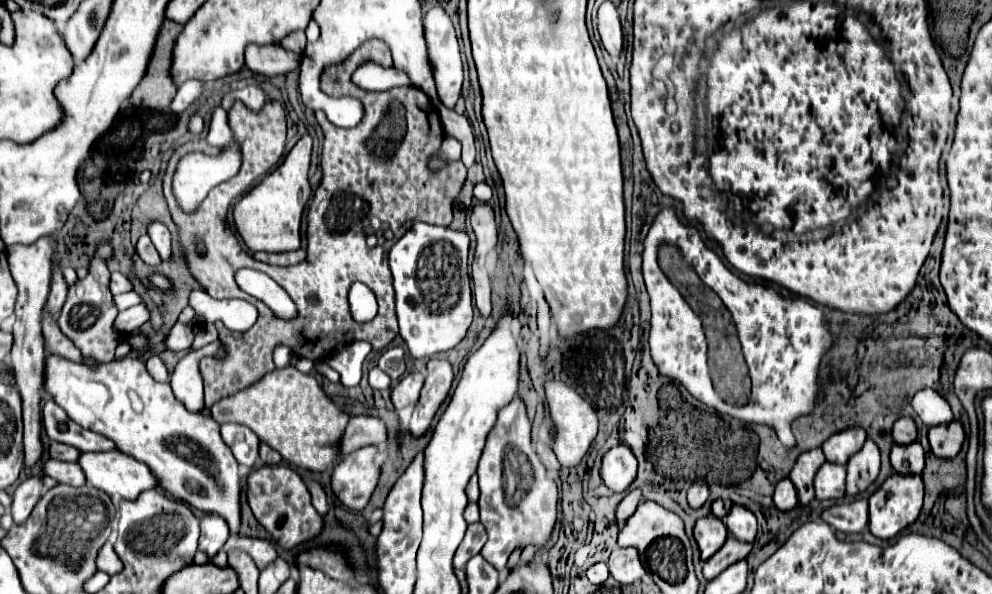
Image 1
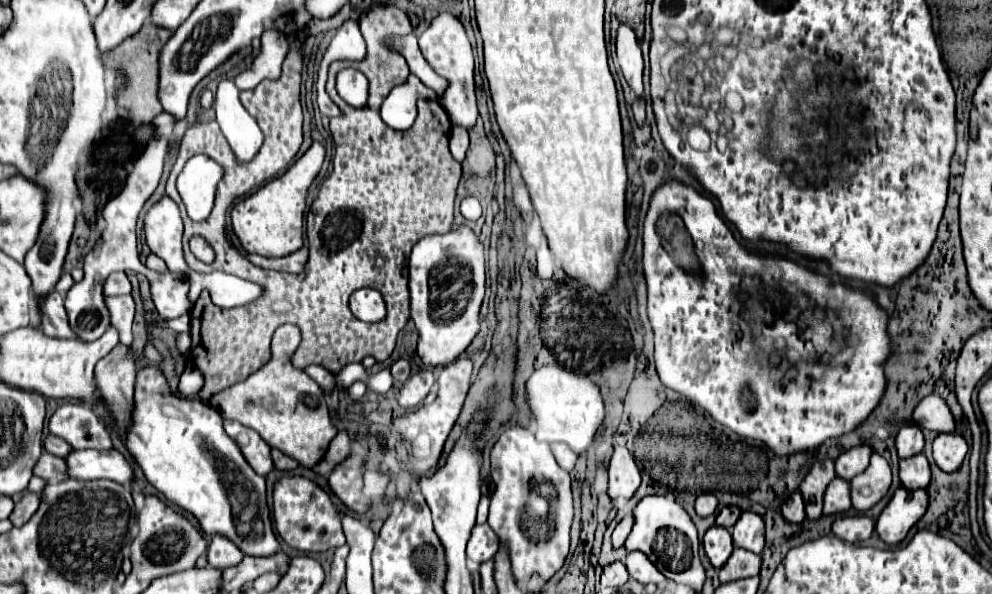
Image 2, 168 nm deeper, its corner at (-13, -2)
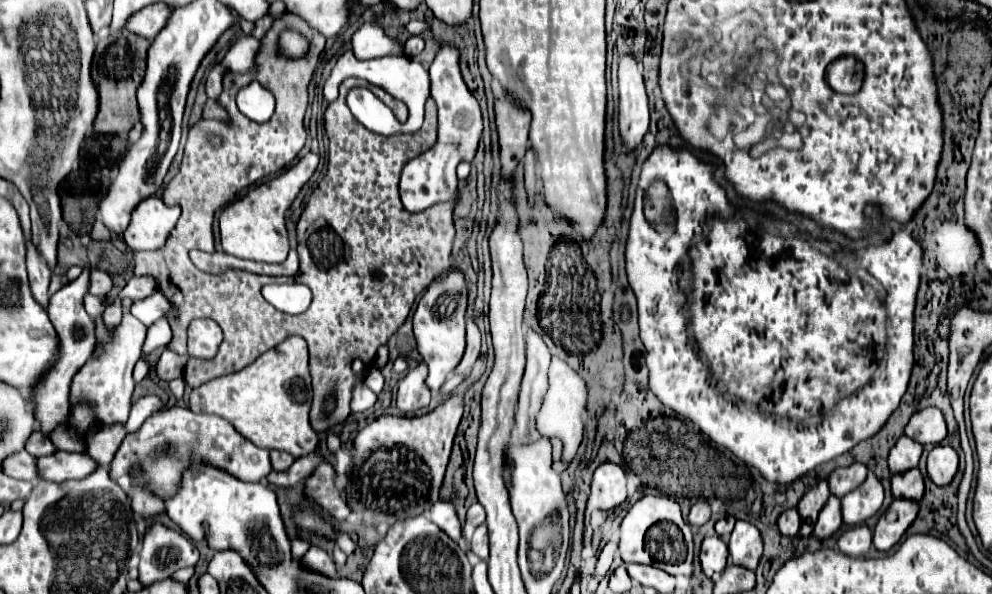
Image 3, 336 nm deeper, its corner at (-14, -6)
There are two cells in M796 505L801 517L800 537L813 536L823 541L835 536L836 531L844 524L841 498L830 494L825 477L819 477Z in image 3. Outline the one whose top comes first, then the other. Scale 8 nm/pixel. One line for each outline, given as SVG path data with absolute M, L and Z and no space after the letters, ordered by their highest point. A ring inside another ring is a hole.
M819 477L812 487L808 488L804 495L800 497L798 503L796 503L796 508L801 517L801 527L798 533L800 537L811 538L818 516L829 496L827 479Z
M830 494L827 503L821 509L812 536L819 540L835 536L839 527L844 524L841 508L841 498Z

